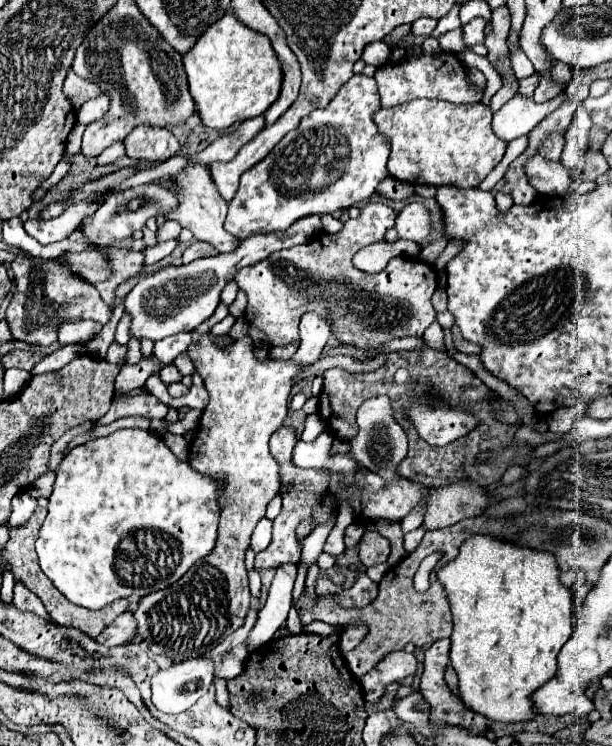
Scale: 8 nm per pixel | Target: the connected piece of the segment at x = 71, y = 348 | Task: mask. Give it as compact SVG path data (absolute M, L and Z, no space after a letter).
M77 344L64 346L54 351L51 355L44 357L37 365L34 366L30 373L31 375L37 375L59 370L81 353L86 354L86 352L85 347L80 347L80 345Z

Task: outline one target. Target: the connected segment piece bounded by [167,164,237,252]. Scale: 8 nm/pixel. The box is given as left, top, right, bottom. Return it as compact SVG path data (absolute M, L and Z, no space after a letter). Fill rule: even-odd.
M191 164L187 166L187 172L181 172L175 182L167 182L169 188L175 190L179 196L179 208L171 214L167 214L169 220L177 220L183 228L191 230L197 240L213 244L219 252L231 252L237 246L237 240L229 236L223 228L223 220L227 216L227 202L217 194L217 186L213 186L213 178L209 178L209 168Z

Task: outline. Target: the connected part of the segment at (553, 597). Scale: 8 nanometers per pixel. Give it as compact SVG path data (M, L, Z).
M481 534L465 540L457 558L437 572L453 614L451 666L459 674L459 698L471 710L501 722L531 720L537 714L529 696L555 676L557 654L573 630L573 594L559 576L561 570L553 554L509 546L499 538Z

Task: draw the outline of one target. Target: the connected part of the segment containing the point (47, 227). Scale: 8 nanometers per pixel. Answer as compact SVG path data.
M83 200L83 202L67 208L59 218L53 218L49 222L27 220L25 230L27 230L27 234L31 234L41 244L59 242L59 240L65 240L77 228L77 224L81 220L85 220L85 216L91 216L99 206L101 206L101 202Z

